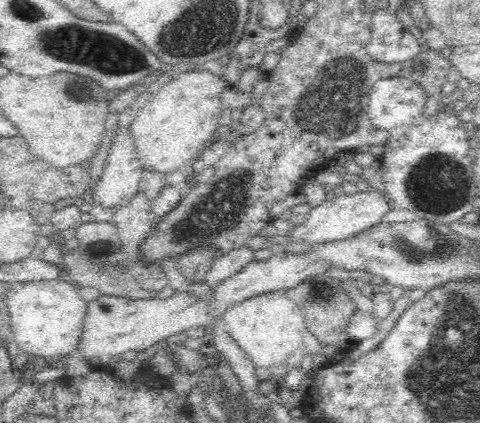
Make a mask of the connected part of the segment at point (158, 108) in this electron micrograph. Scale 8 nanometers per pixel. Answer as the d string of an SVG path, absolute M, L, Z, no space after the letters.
M208 71L176 73L170 83L162 85L160 93L150 103L136 107L130 115L136 115L130 123L130 135L134 139L135 156L141 169L170 173L198 155L212 133L220 131L222 120L217 119L216 113L225 108L220 95L230 87L221 77L214 77Z

